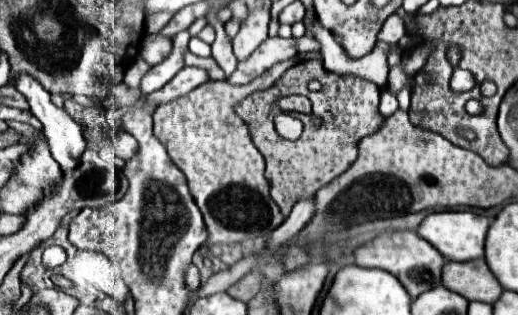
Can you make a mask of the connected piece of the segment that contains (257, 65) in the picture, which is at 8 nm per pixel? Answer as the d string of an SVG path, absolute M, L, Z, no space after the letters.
M269 37L267 41L263 41L259 45L259 49L247 61L239 63L237 71L227 81L231 85L245 85L245 83L257 79L259 75L263 75L275 63L281 63L281 61L295 57L295 53L297 53L295 37L291 37L291 39L283 39L283 37L271 39Z

